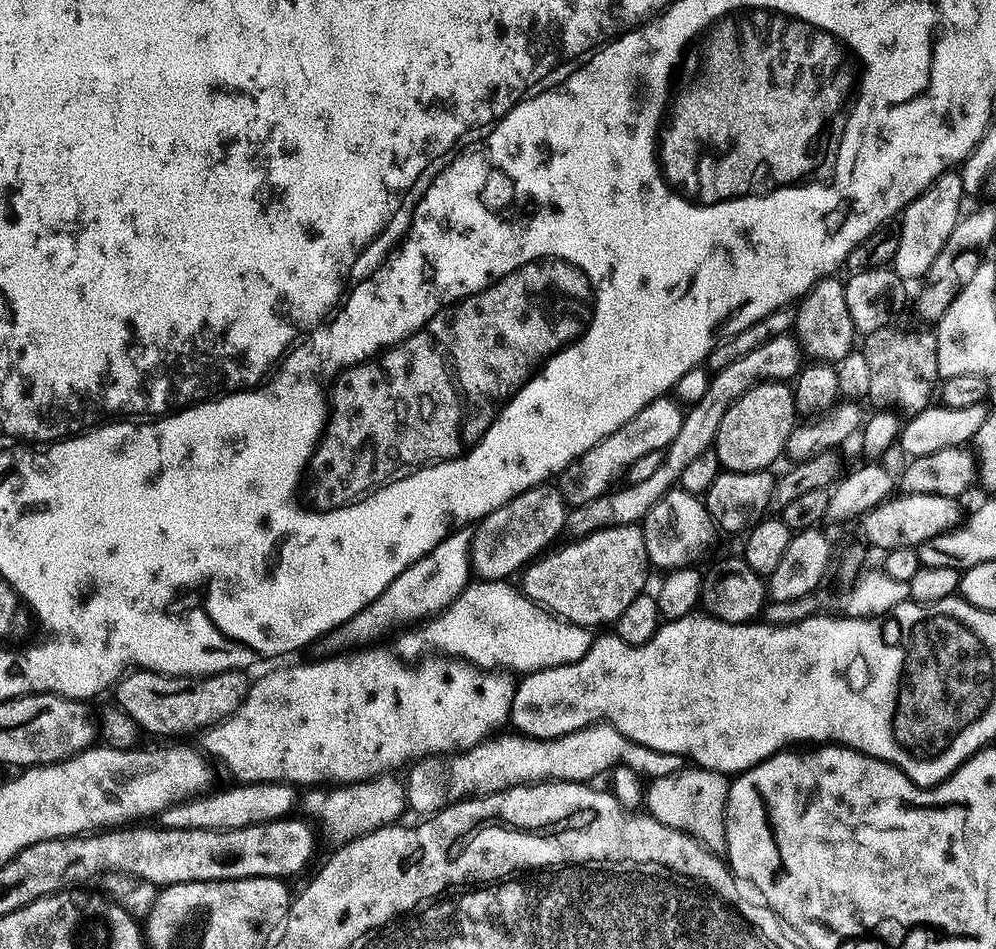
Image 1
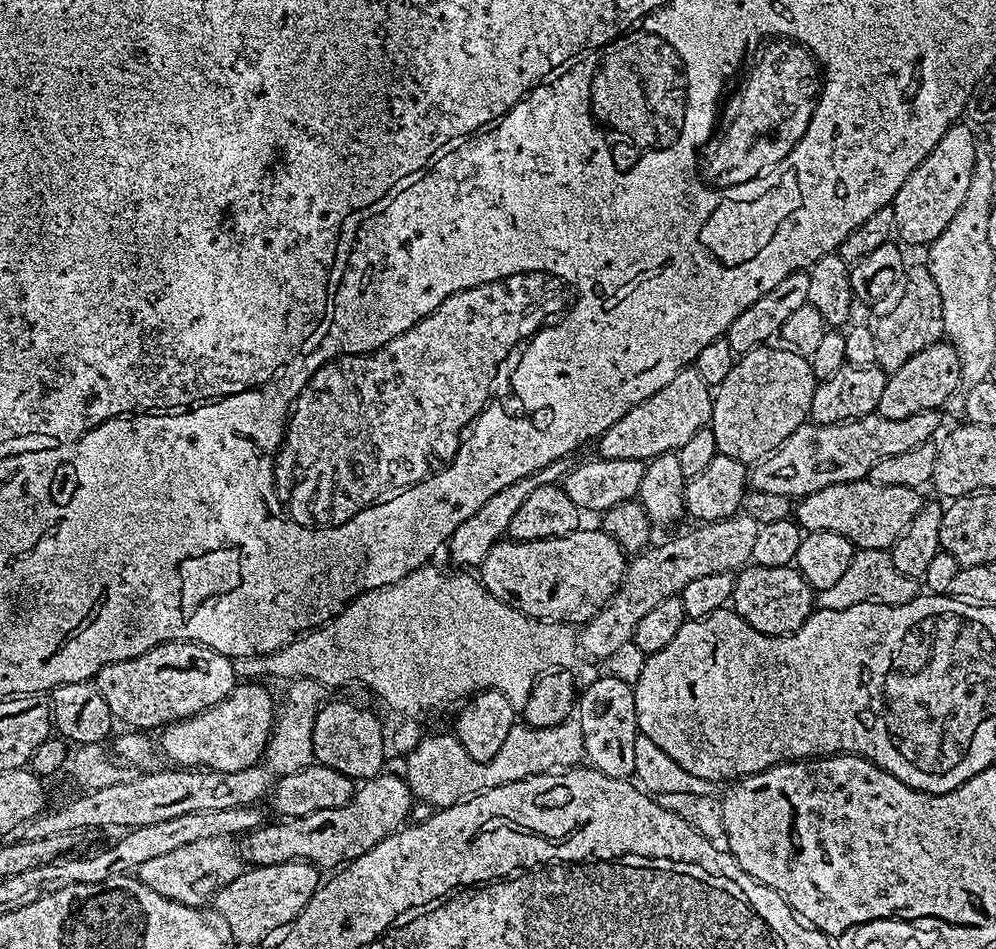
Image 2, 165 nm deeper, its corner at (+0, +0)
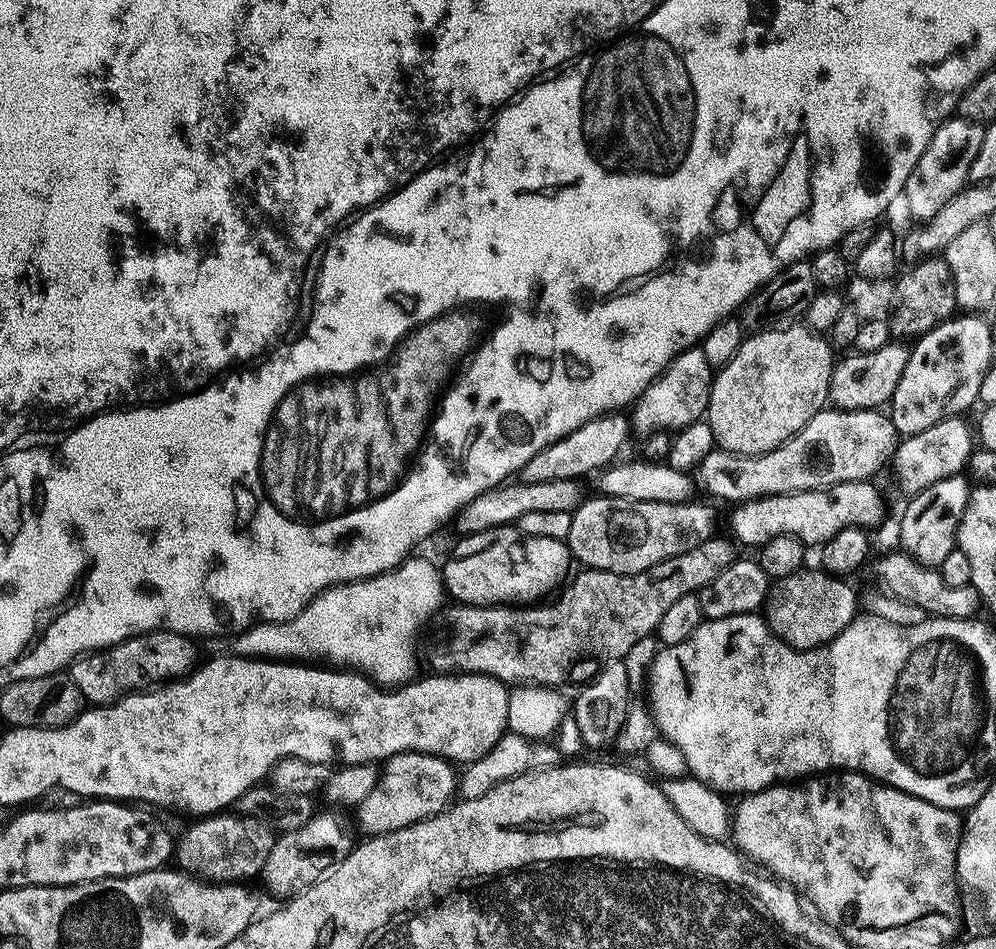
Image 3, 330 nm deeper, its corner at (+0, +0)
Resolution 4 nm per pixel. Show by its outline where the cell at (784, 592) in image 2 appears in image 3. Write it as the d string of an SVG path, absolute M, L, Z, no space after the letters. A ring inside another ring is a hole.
M823 570L808 571L795 572L779 581L780 593L776 596L776 605L770 615L772 631L792 648L802 652L831 644L832 639L858 616L856 592L844 581L847 579Z

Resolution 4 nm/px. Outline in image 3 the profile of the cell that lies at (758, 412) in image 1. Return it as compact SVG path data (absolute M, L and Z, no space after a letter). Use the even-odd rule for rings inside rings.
M797 322L796 332L786 332L783 328L772 328L772 336L749 335L740 343L740 349L733 354L732 361L729 362L729 364L725 364L723 368L715 373L708 393L706 422L714 434L714 438L716 439L715 447L717 449L725 452L734 452L737 456L761 456L770 450L774 450L778 446L782 446L790 438L797 436L806 426L806 422L810 422L810 418L814 418L814 414L824 411L830 400L828 391L830 390L830 378L832 377L832 370L834 367L834 348L832 344L824 348L829 341L826 339L823 344L820 344L820 341L825 337L821 336L819 340L816 340L816 337L820 335L818 332L815 332L813 336L808 336L811 330L812 329L809 328L807 332L800 332L800 322Z

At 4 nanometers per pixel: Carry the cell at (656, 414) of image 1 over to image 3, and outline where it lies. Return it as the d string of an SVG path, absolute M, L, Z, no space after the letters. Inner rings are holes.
M692 354L677 356L667 371L661 375L662 383L659 384L658 389L649 391L635 401L630 412L631 427L635 431L637 428L640 432L660 432L663 428L679 430L690 426L698 418L703 417L708 410L710 372L707 367L699 367L696 368L696 360Z

